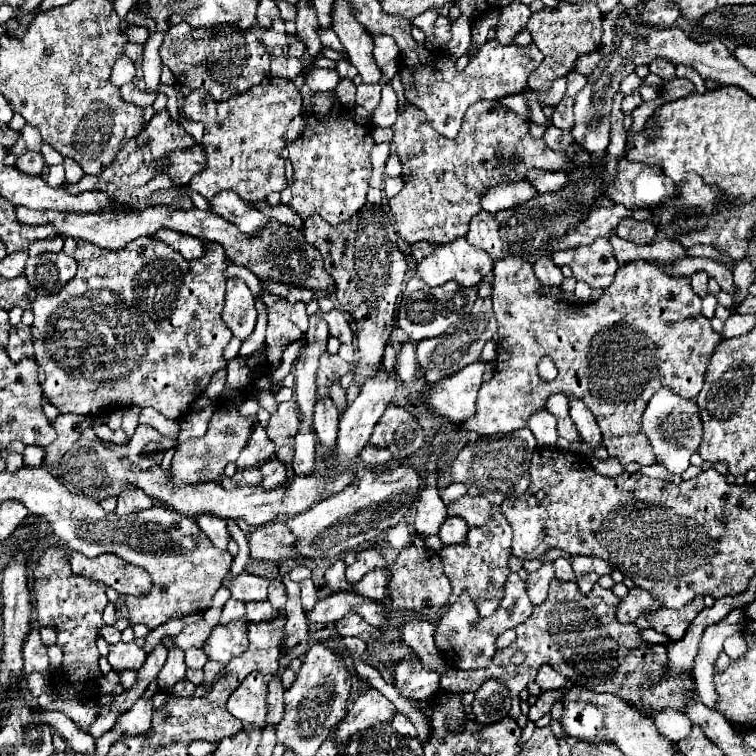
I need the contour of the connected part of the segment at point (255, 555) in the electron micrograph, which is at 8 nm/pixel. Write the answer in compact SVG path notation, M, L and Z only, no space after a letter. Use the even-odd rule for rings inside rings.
M279 519L263 527L257 527L249 539L251 559L285 561L291 555L291 547L293 547L293 535Z

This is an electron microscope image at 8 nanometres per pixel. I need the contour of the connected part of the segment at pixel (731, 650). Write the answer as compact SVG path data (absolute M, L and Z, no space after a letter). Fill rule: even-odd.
M741 633L731 635L731 637L725 641L725 653L727 653L731 659L741 657L745 651L747 651L747 645L745 645L745 639L743 639Z

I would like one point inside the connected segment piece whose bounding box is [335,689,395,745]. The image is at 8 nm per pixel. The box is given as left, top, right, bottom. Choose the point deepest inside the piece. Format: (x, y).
(373, 708)

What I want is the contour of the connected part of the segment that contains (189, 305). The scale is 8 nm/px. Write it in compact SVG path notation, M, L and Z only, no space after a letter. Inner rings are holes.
M153 237L135 239L133 243L125 245L123 249L117 249L117 251L97 247L97 245L83 241L83 239L77 241L77 251L73 255L79 263L77 275L57 295L47 295L47 297L39 295L33 301L35 321L31 325L31 333L33 333L33 343L35 343L35 361L39 365L39 385L43 389L43 395L61 413L99 417L99 415L105 415L109 411L131 407L131 405L137 405L141 409L153 407L159 413L163 413L167 419L183 419L189 413L189 407L193 405L197 395L205 393L205 387L207 387L211 375L217 369L223 369L227 365L227 361L223 359L223 349L227 347L227 343L233 337L229 333L229 329L225 327L225 323L221 321L221 309L223 309L223 299L225 299L223 271L227 267L227 257L225 257L225 251L219 243L209 243L209 245L211 245L211 249L207 249L207 253L201 259L187 261L187 259L181 259L181 253L171 249L167 243L161 243L159 239L153 239Z

